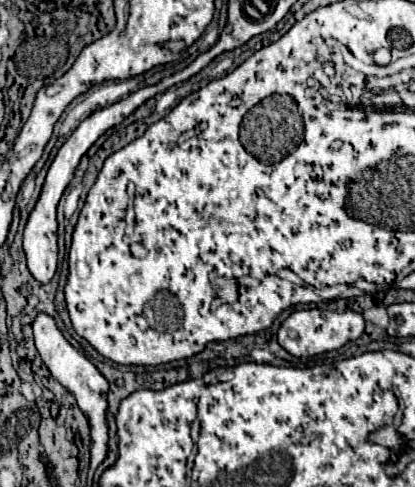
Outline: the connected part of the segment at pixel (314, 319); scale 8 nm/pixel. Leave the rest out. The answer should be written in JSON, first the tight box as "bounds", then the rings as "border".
{"bounds":[277,309,365,357],"border":[[[303,309],[291,313],[277,331],[279,345],[295,357],[311,357],[343,347],[347,341],[361,337],[365,330],[365,319],[355,311],[327,311],[327,309]]]}

